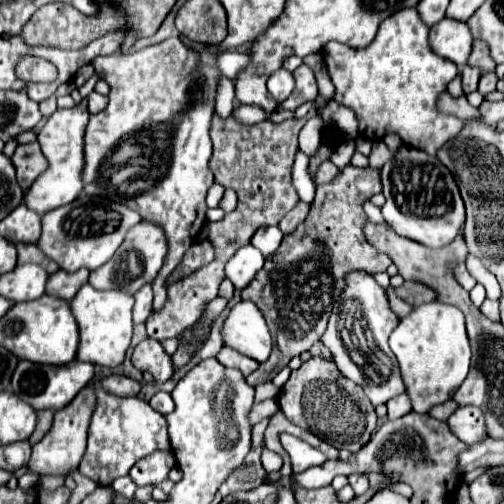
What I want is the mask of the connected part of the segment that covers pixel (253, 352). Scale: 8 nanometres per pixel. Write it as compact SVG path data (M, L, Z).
M240 300L222 326L222 342L240 354L264 362L272 350L272 338L262 312L254 302Z

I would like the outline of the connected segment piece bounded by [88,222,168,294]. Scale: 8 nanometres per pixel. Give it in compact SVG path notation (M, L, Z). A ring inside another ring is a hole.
M140 222L138 226L128 230L122 246L118 248L118 254L114 254L114 258L110 258L110 262L106 262L106 266L100 266L98 270L90 272L88 282L98 290L122 290L126 294L134 294L144 284L152 282L156 278L156 274L162 268L166 250L168 250L168 246L166 246L164 232L156 224Z

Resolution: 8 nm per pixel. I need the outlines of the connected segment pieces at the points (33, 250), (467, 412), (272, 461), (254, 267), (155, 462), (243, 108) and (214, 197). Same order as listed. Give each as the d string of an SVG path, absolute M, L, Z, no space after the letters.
M16 244L16 250L18 250L18 264L28 264L28 262L32 262L32 264L42 266L48 274L58 272L58 264L52 262L52 260L48 260L48 258L40 252L40 248L38 248L36 244Z
M462 406L458 408L450 418L448 418L450 430L466 444L482 442L486 438L486 424L484 424L484 414L482 410L474 406Z
M262 450L262 464L264 464L266 472L278 472L282 468L282 458L276 452Z
M252 244L240 248L228 262L226 262L226 278L234 284L236 290L246 288L256 272L264 266L264 256L260 250L256 250Z
M170 450L166 452L154 452L146 458L142 458L132 470L130 476L138 486L146 486L152 484L156 486L158 482L162 482L164 478L168 478L168 472L174 468L174 456L170 454Z
M240 104L238 108L236 108L236 112L234 112L234 116L242 122L242 124L258 124L258 122L262 122L268 114L262 110L262 108L258 108L258 106L248 106L248 104Z
M212 184L210 186L210 190L208 190L208 206L210 208L216 208L218 206L218 202L220 202L220 198L222 198L222 194L224 194L224 186L220 186L220 184Z

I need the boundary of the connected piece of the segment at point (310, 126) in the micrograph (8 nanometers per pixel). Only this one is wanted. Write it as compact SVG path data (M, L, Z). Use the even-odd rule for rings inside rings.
M314 116L306 122L304 130L300 132L300 150L304 150L308 156L314 156L314 152L320 146L320 128L322 128L322 118Z

